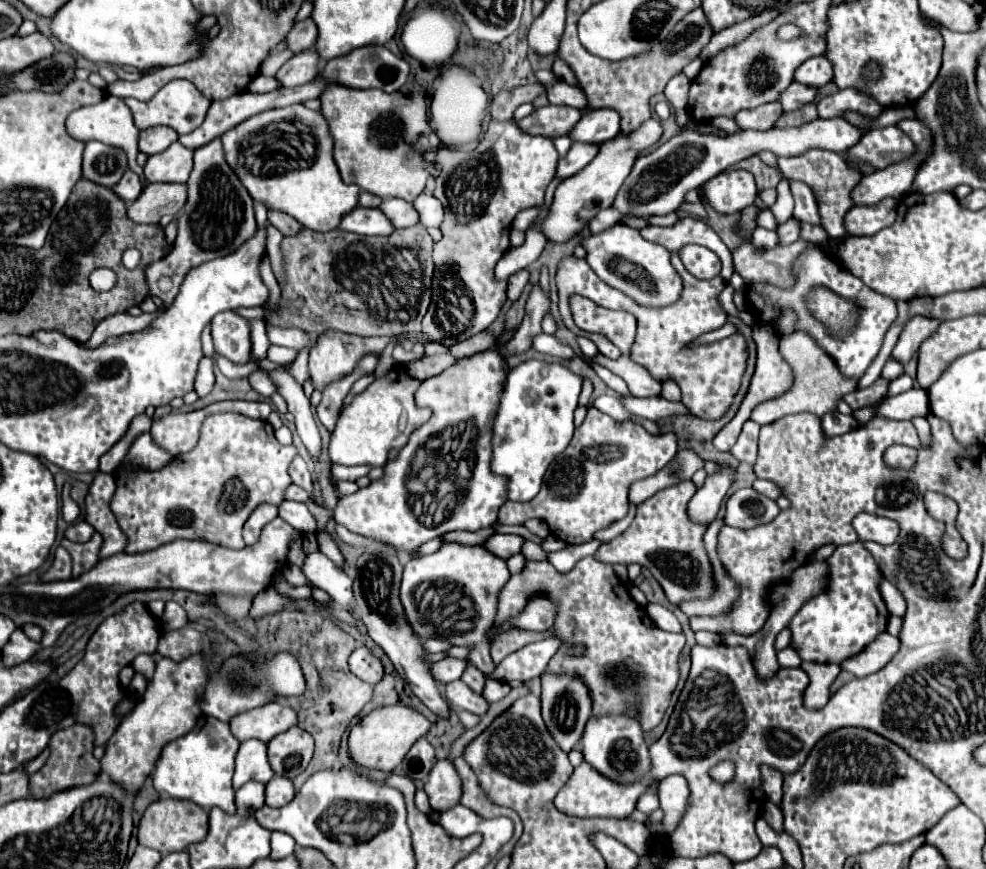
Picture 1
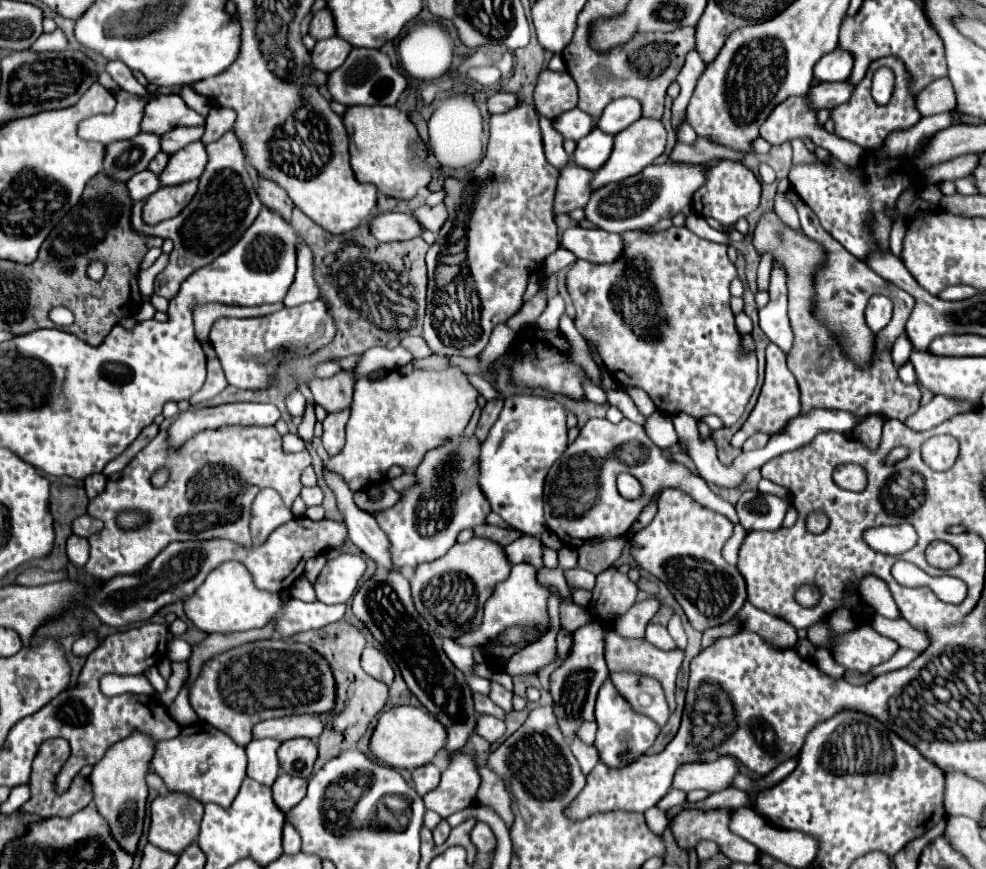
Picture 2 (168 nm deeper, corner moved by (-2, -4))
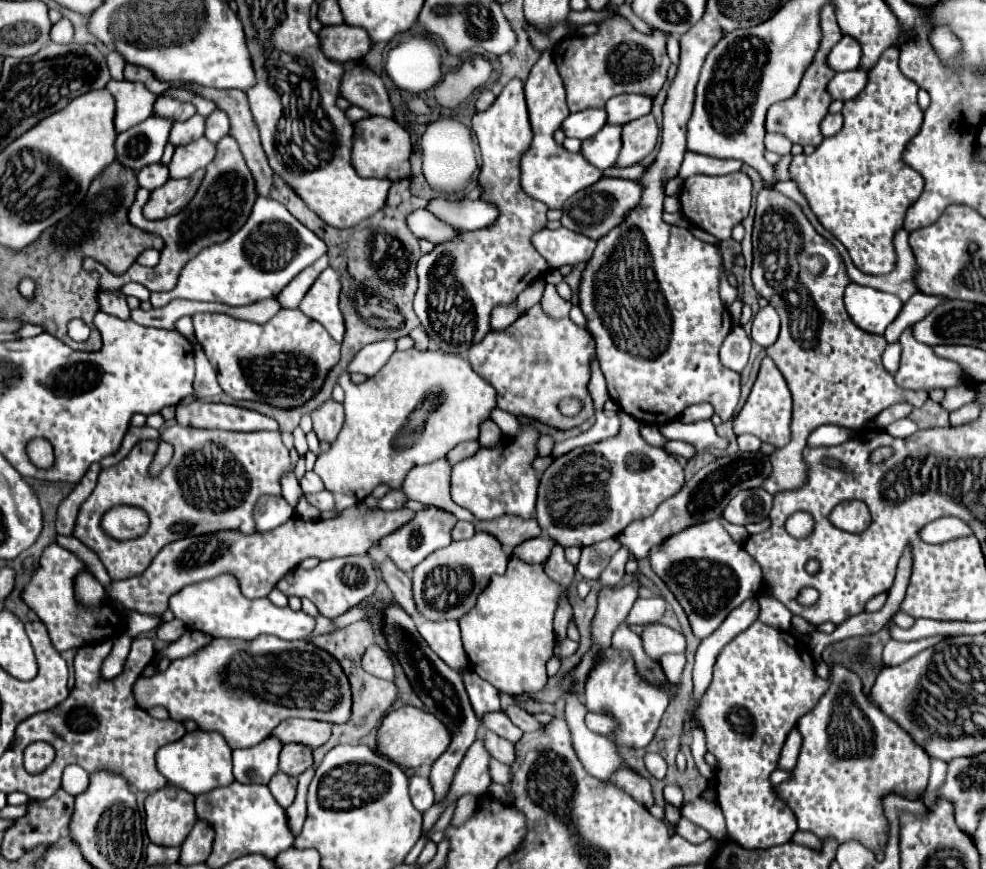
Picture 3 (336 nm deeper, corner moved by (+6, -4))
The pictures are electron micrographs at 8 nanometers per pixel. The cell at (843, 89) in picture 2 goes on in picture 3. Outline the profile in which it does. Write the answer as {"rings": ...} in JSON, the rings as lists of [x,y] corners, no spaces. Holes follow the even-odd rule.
{"rings":[[[860,69],[836,73],[828,83],[828,93],[832,95],[832,99],[848,101],[866,87],[866,79],[868,79],[866,71],[860,71]]]}

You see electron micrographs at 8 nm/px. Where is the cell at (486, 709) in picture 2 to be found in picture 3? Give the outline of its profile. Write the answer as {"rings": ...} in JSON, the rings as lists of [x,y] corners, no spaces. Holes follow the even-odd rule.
{"rings":[[[492,711],[492,713],[486,713],[482,715],[482,725],[494,733],[498,733],[500,737],[516,743],[516,739],[522,737],[522,731],[502,713],[502,711]]]}

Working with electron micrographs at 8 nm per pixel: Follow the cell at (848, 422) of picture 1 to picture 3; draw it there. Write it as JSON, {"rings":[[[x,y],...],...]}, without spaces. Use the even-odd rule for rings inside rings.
{"rings":[[[772,305],[762,307],[752,321],[752,339],[762,347],[770,347],[780,333],[780,317]]]}

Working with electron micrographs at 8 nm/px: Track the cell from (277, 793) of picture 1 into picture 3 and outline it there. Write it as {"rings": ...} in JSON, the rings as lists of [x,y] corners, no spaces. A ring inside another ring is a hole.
{"rings":[[[276,773],[270,783],[268,783],[268,789],[272,793],[272,797],[276,799],[276,803],[280,807],[288,807],[294,799],[296,799],[296,785],[298,781],[286,773]]]}

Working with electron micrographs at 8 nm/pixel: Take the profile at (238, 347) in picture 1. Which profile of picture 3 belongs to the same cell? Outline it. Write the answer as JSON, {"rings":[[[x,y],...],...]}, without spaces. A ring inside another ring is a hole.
{"rings":[[[280,309],[268,323],[258,325],[250,321],[240,321],[228,315],[202,313],[194,315],[196,339],[202,345],[208,361],[216,369],[218,383],[232,399],[252,399],[274,407],[298,407],[314,393],[320,391],[326,373],[338,363],[340,345],[328,335],[328,331],[314,319],[306,317],[300,309]]]}

